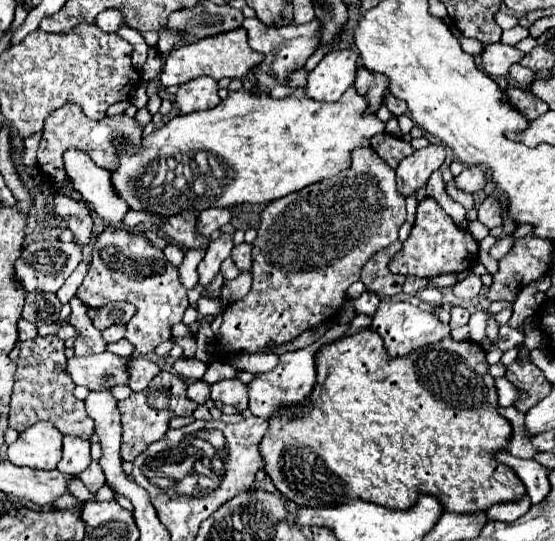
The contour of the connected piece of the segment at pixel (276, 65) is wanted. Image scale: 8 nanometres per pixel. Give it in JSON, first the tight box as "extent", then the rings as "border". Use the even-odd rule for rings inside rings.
{"extent":[242,17,320,99],"border":[[[256,17],[254,19],[244,19],[242,27],[248,31],[248,43],[252,49],[260,51],[266,55],[266,59],[262,61],[262,71],[260,73],[260,67],[258,67],[258,73],[254,69],[254,79],[256,79],[256,85],[258,87],[264,87],[268,91],[268,97],[274,97],[274,99],[282,99],[282,97],[288,97],[292,93],[292,89],[286,85],[286,77],[290,77],[290,69],[302,69],[306,59],[316,51],[318,47],[318,31],[320,31],[320,25],[318,21],[310,21],[306,25],[284,25],[280,29],[274,29],[274,27],[266,27],[264,23],[260,23]]]}

